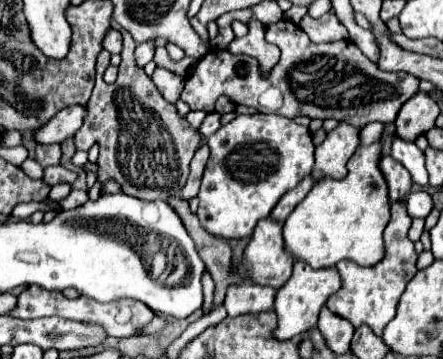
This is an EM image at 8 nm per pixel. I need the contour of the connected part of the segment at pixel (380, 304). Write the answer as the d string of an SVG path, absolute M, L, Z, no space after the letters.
M405 201L391 203L391 221L385 229L385 255L373 267L361 267L351 261L339 261L337 271L341 275L341 289L327 299L327 307L349 319L355 327L369 325L375 335L381 335L383 327L395 317L395 307L399 297L403 295L409 279L417 273L417 253L413 249L413 241L407 237L411 227L411 217L407 213Z

